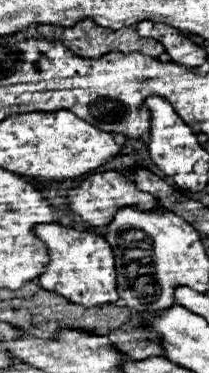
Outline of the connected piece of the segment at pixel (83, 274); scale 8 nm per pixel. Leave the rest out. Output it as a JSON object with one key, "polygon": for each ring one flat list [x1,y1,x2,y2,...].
{"polygon":[[55,222,37,224,35,236,41,238,41,242,47,246,49,252,49,264,45,266,45,272,39,278,39,284,45,290,53,290,65,296,67,300,83,304,87,308,109,304,119,298,115,284,113,252,103,236,99,236,93,230,75,230]]}

